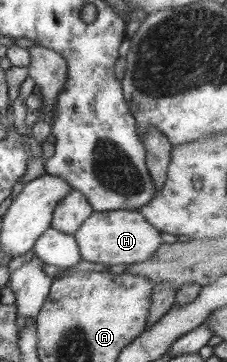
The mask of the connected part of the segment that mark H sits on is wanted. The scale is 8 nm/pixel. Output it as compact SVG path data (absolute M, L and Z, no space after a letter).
M114 210L95 212L79 227L74 235L82 258L92 263L107 266L142 263L153 257L163 245L161 231L136 210Z

